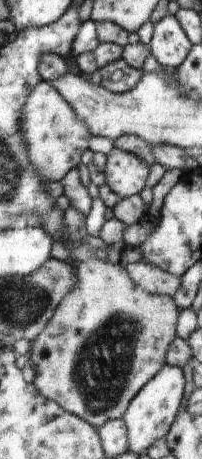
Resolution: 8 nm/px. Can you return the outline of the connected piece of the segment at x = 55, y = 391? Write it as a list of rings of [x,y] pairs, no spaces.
[[[69,207],[64,212],[64,223],[66,224],[66,237],[68,242],[65,244],[71,252],[73,259],[68,259],[67,262],[76,270],[79,266],[79,290],[75,290],[75,294],[71,294],[71,298],[67,298],[67,302],[63,302],[63,306],[59,306],[59,314],[55,314],[55,322],[51,322],[51,326],[47,326],[47,334],[43,334],[43,338],[39,338],[39,342],[31,342],[31,360],[37,365],[35,370],[35,386],[39,392],[52,402],[59,403],[70,414],[75,414],[78,418],[90,423],[93,427],[101,427],[106,425],[107,420],[122,419],[125,416],[128,405],[131,400],[139,393],[139,390],[150,382],[160,371],[163,366],[166,366],[166,354],[169,352],[171,342],[177,337],[176,323],[180,311],[174,304],[171,297],[164,295],[153,295],[144,292],[137,284],[134,284],[127,273],[127,270],[120,263],[111,264],[97,250],[91,248],[90,245],[84,244],[86,232],[86,215],[79,212],[75,208]]]

